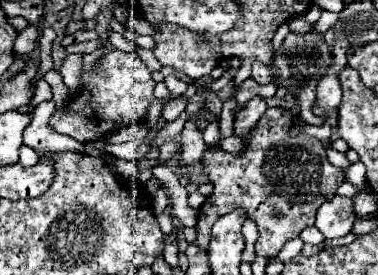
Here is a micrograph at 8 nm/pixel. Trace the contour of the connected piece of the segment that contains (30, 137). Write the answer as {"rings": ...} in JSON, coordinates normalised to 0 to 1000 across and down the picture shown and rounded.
{"rings":[[[143,367],[106,375],[90,411],[85,440],[63,476],[63,527],[79,527],[95,556],[127,556],[127,549],[206,549],[222,556],[228,527],[196,520],[185,498],[169,498],[127,462],[127,433],[143,411]]]}

